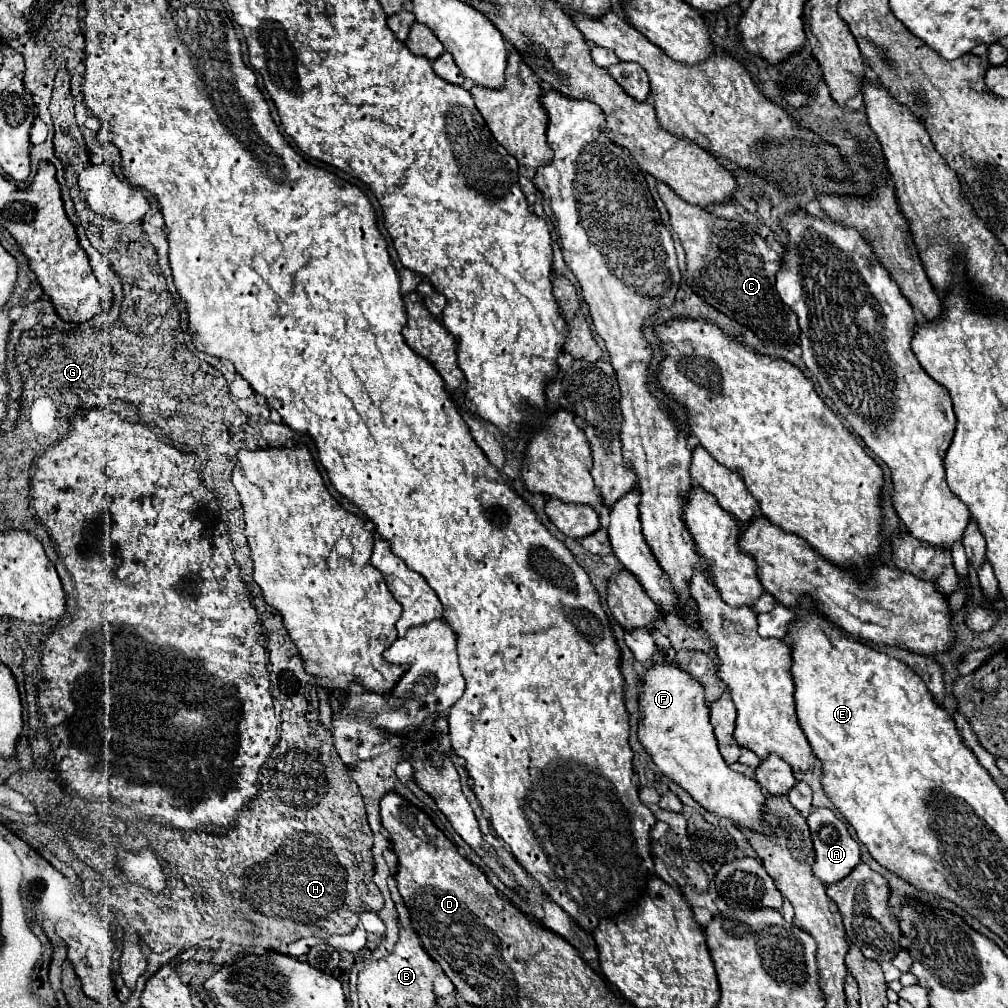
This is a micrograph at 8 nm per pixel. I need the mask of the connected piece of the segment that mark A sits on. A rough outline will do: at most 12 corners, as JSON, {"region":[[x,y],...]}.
{"region":[[830,809],[808,815],[814,877],[828,885],[860,863],[858,843]]}

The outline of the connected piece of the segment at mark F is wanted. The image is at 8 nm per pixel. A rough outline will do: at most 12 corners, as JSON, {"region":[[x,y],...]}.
{"region":[[658,649],[638,741],[710,813],[760,831],[764,793],[722,759],[704,689]]}

